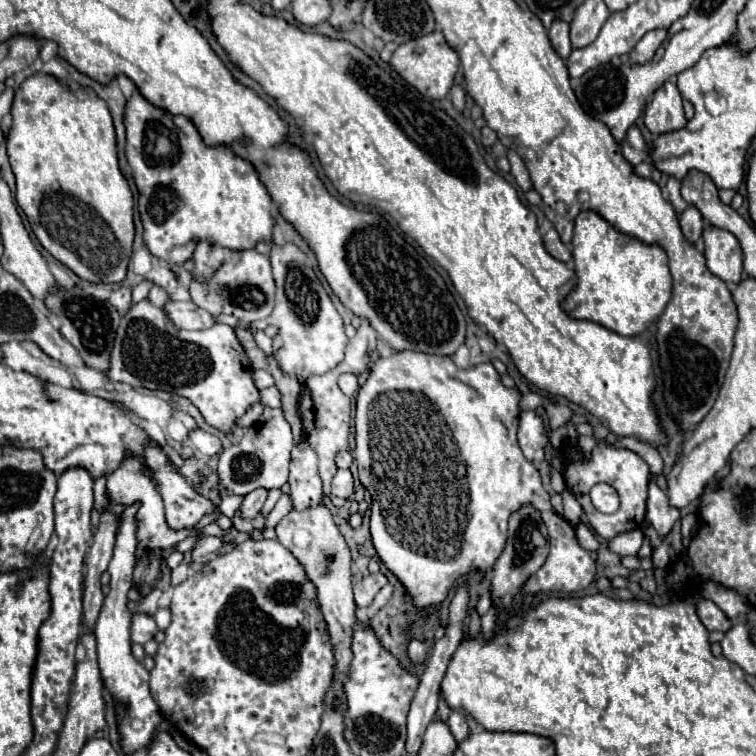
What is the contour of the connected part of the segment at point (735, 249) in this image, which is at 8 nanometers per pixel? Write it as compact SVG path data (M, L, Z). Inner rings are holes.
M709 226L703 232L707 268L723 282L737 284L743 278L743 252L739 240L723 230Z

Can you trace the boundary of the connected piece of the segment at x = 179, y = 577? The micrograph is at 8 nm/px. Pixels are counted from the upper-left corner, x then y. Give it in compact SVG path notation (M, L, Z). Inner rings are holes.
M191 551L184 553L184 559L179 566L171 570L171 584L176 586L184 582L192 573L190 563Z

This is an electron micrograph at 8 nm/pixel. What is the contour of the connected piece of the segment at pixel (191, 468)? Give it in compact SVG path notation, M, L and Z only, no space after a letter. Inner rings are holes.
M197 458L185 460L183 466L179 468L179 472L181 472L185 478L189 478L191 482L195 482L195 484L203 482L203 476L201 476L201 472L199 472L199 462L197 462Z

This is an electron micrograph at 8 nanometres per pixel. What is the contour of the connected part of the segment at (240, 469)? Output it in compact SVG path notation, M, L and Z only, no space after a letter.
M265 408L259 420L245 432L239 444L223 450L219 456L219 478L233 494L245 496L255 488L281 488L289 474L289 452L293 450L291 426L281 408Z

